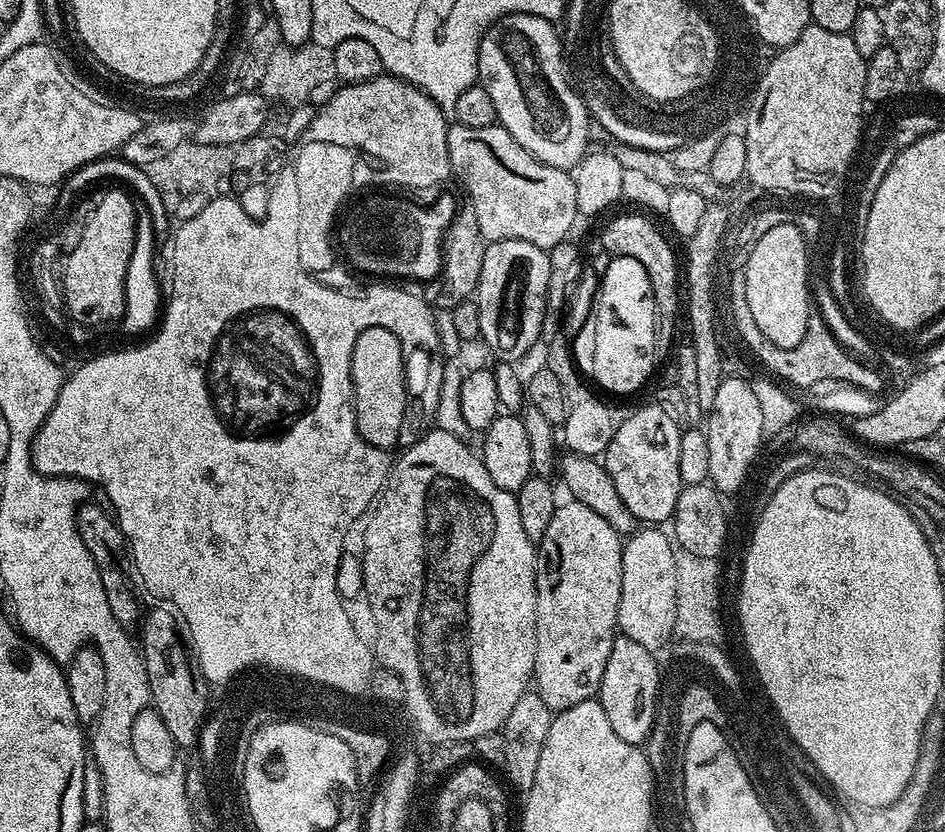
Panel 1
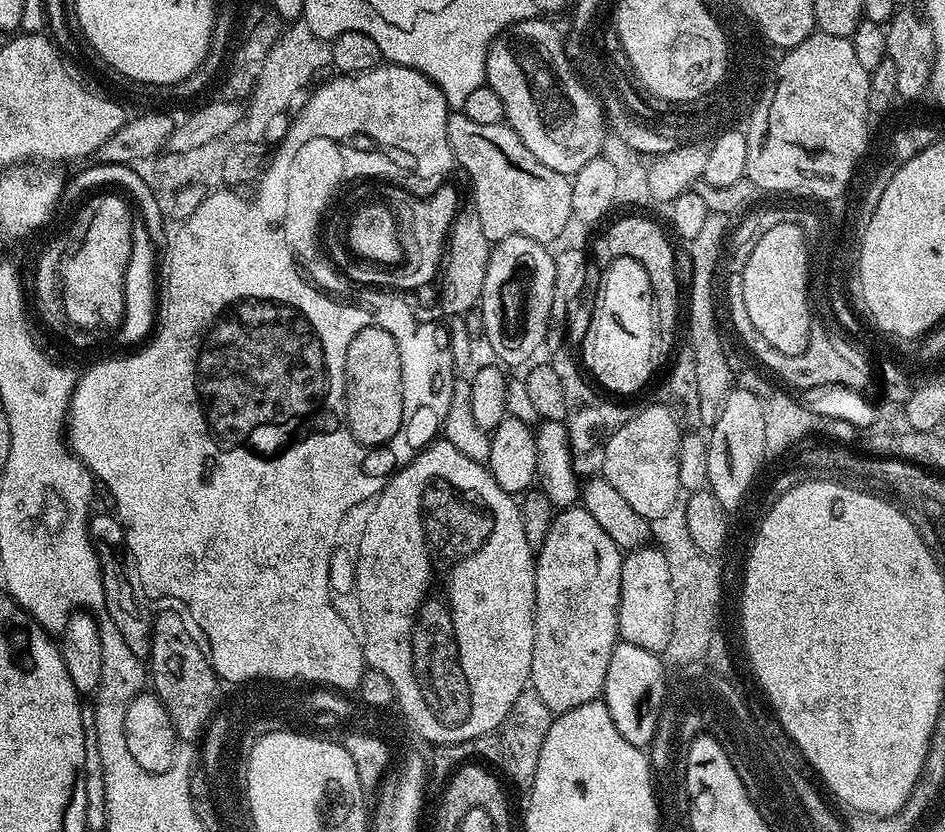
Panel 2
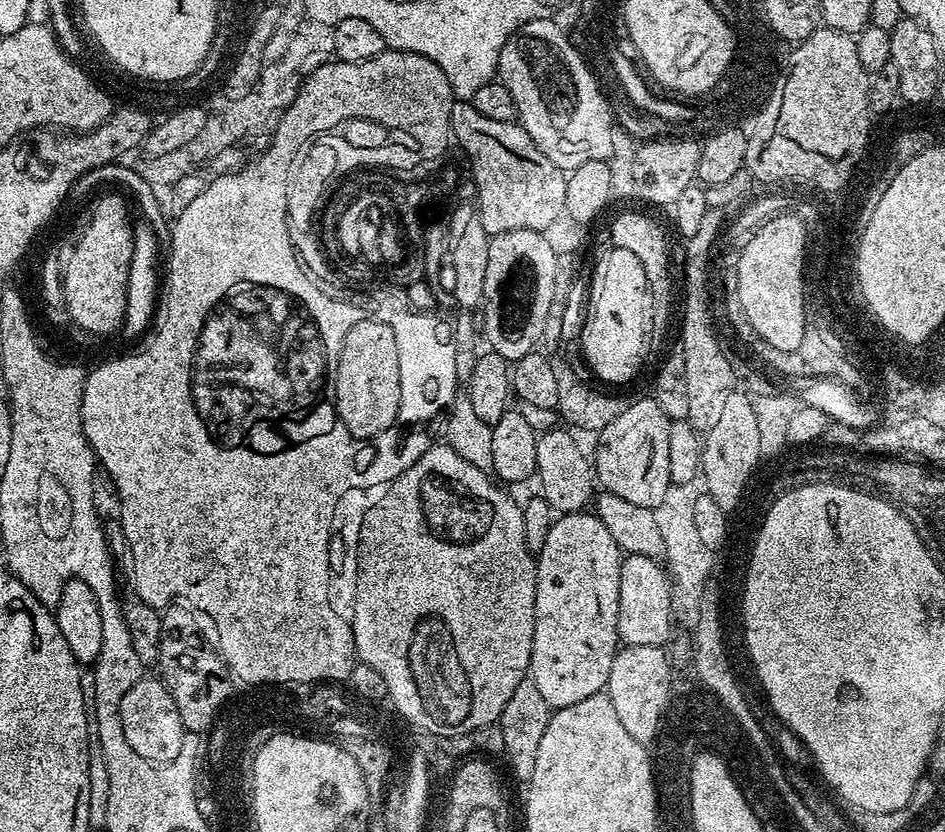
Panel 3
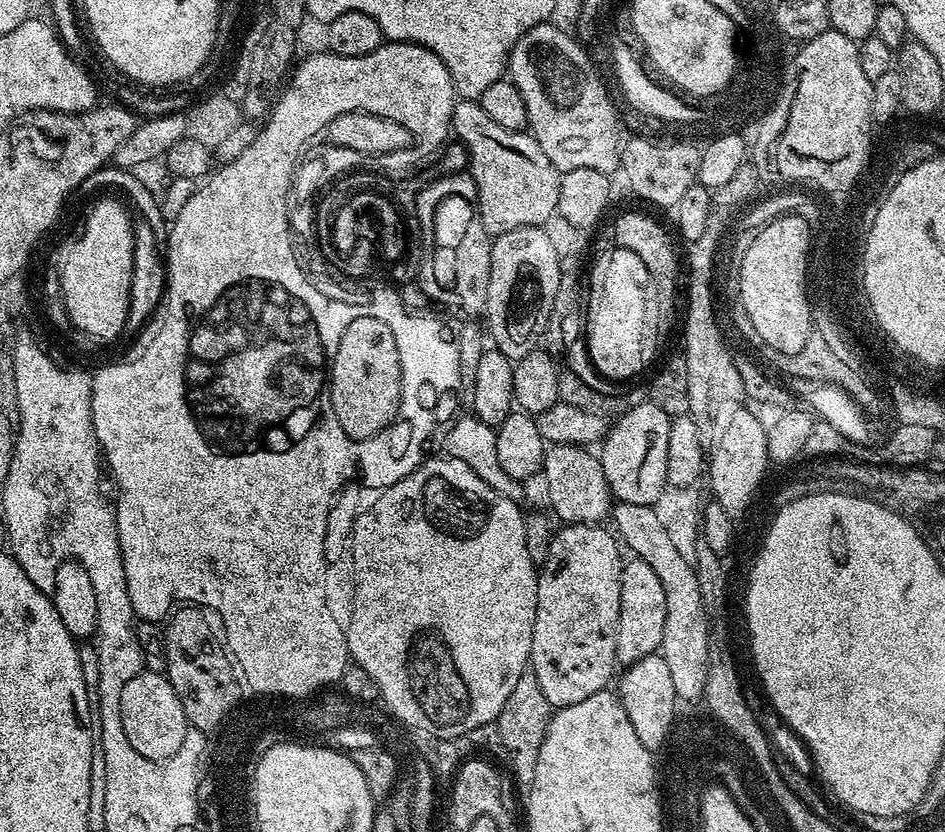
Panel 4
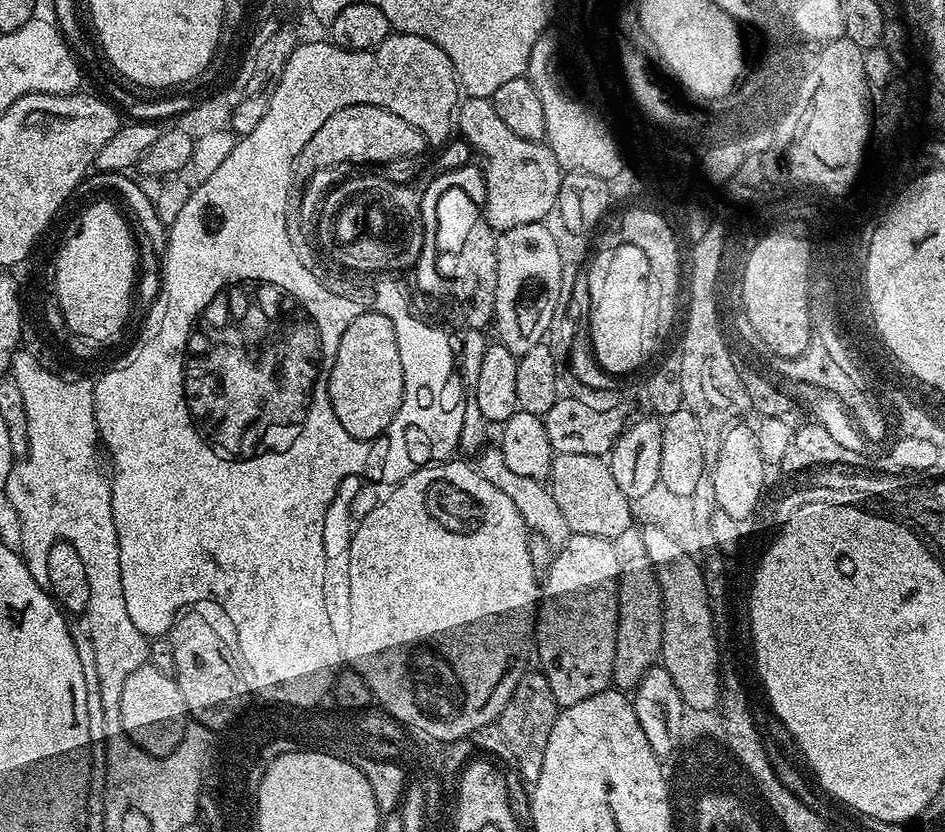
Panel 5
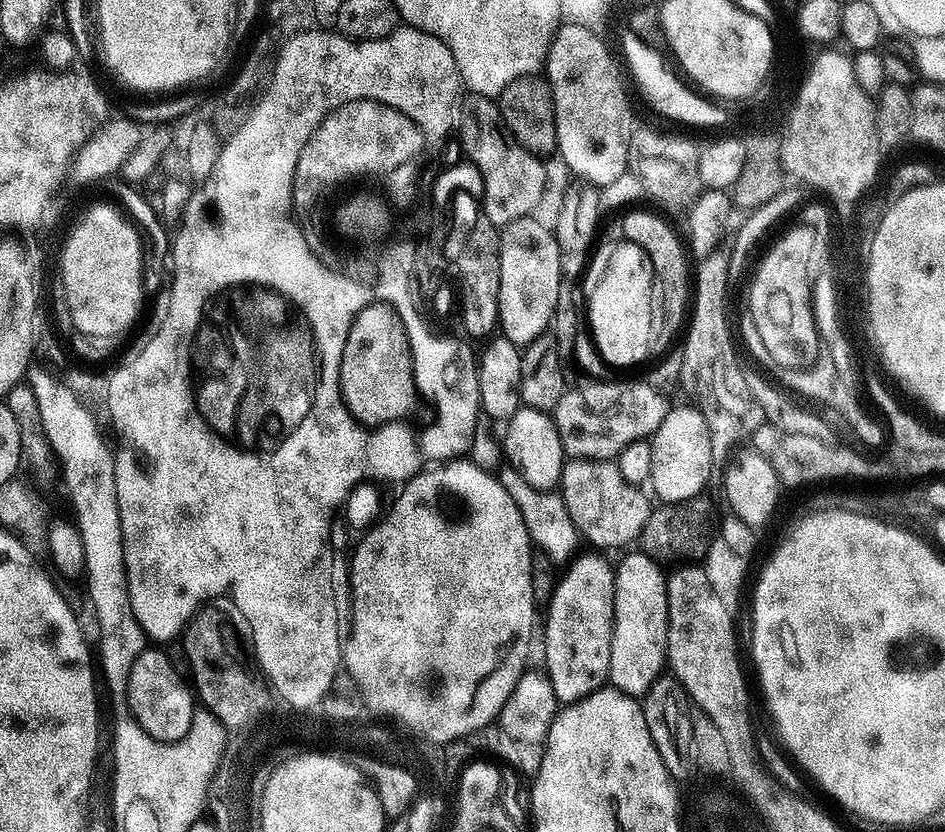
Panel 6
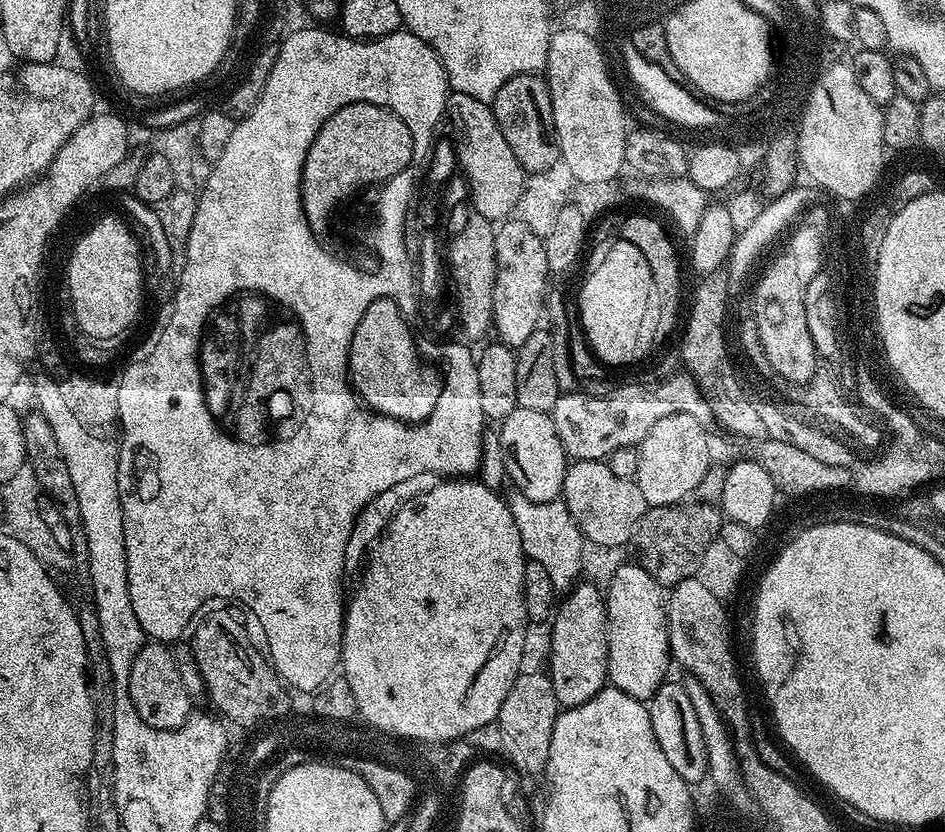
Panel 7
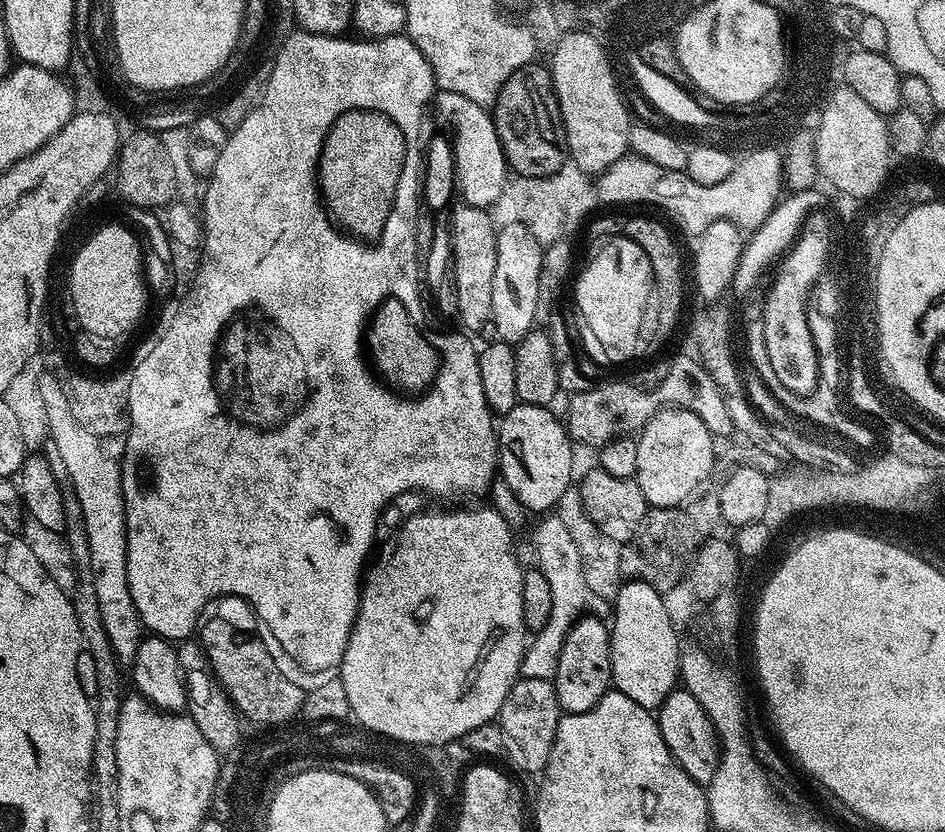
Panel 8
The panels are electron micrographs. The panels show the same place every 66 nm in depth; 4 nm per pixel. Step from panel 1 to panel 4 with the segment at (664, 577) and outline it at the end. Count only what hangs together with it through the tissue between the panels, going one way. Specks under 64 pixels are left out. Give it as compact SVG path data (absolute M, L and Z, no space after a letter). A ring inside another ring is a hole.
M639 558L630 560L620 570L620 617L616 643L616 663L620 666L653 655L663 640L663 627L666 623L666 595L658 575Z

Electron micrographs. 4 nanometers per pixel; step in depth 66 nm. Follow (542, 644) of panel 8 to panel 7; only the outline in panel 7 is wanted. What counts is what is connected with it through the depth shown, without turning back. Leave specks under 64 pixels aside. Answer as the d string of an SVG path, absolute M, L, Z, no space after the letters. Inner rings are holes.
M517 495L508 500L508 509L514 514L514 522L518 526L518 538L522 538L522 550L525 557L539 562L550 577L550 582L558 590L568 590L581 579L583 556L586 551L586 541L580 527L574 522L563 499L550 502L530 502L526 497Z

